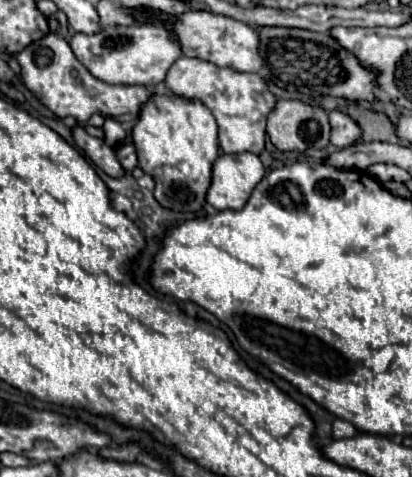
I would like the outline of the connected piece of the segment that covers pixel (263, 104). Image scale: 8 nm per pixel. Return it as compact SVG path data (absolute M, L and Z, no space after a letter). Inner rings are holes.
M180 56L168 70L166 88L180 98L200 100L216 118L220 148L224 154L252 152L260 154L266 144L266 116L274 108L276 98L268 90L266 82L252 72L234 72L232 68L220 68L200 58Z

